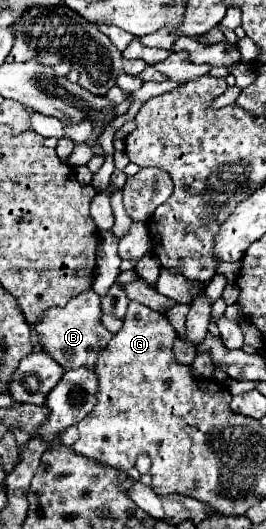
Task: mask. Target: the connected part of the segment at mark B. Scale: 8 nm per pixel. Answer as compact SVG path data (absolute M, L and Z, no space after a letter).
M90 290L82 296L76 296L62 308L50 308L42 322L36 324L36 332L40 334L40 344L50 352L50 356L64 368L92 368L98 356L106 350L108 342L112 340L112 332L102 324L102 310L100 310L100 296Z

